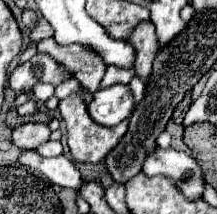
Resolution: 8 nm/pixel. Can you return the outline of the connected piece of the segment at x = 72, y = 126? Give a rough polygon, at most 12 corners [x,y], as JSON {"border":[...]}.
{"border":[[80,95],[58,105],[68,147],[80,163],[100,163],[124,137],[128,121],[92,123]]}

